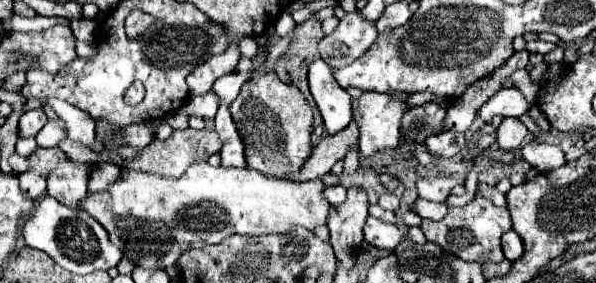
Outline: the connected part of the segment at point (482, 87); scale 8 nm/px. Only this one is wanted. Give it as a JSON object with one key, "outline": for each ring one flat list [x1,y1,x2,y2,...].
{"outline":[[521,51,521,53,513,53,511,59,495,69,491,75,487,75,485,79,479,79,477,83,473,83,473,87,469,87,459,99,453,101,453,105,449,107,447,115,445,115,445,123,443,123,443,129,445,131,459,131,459,133,465,133,477,111,503,87,503,81,509,79,509,75,517,69,523,69,525,65,529,63,529,53,527,51]]}

